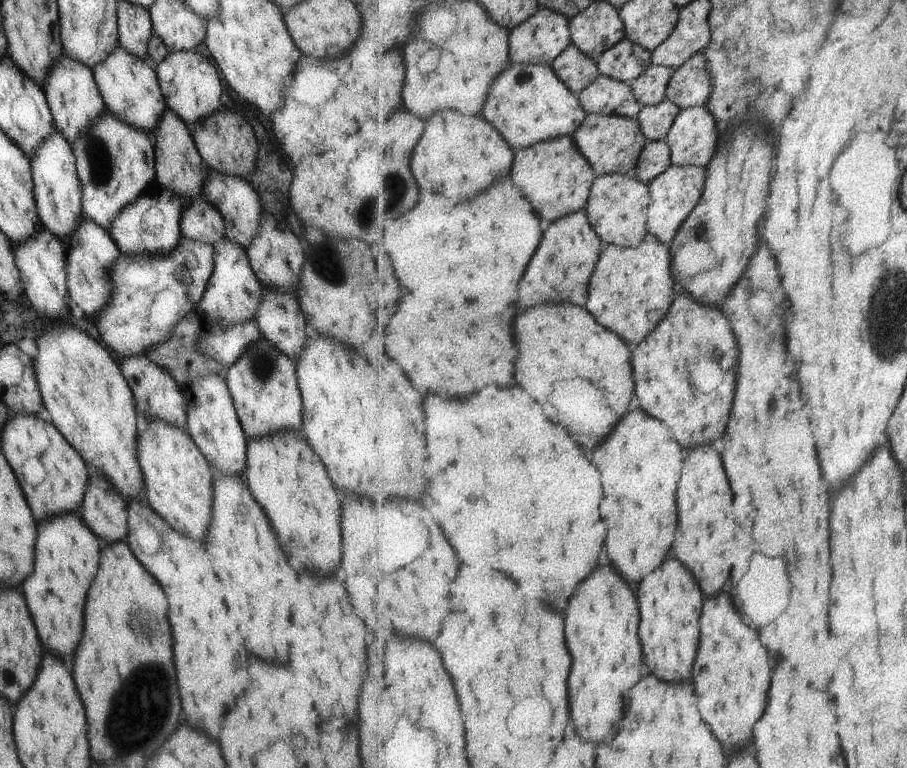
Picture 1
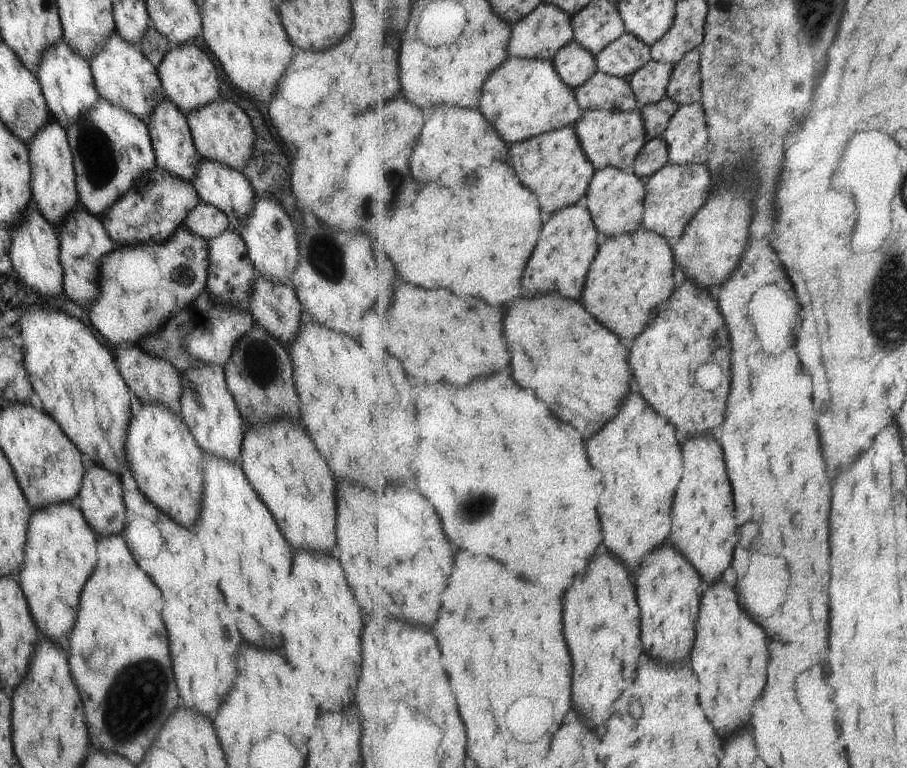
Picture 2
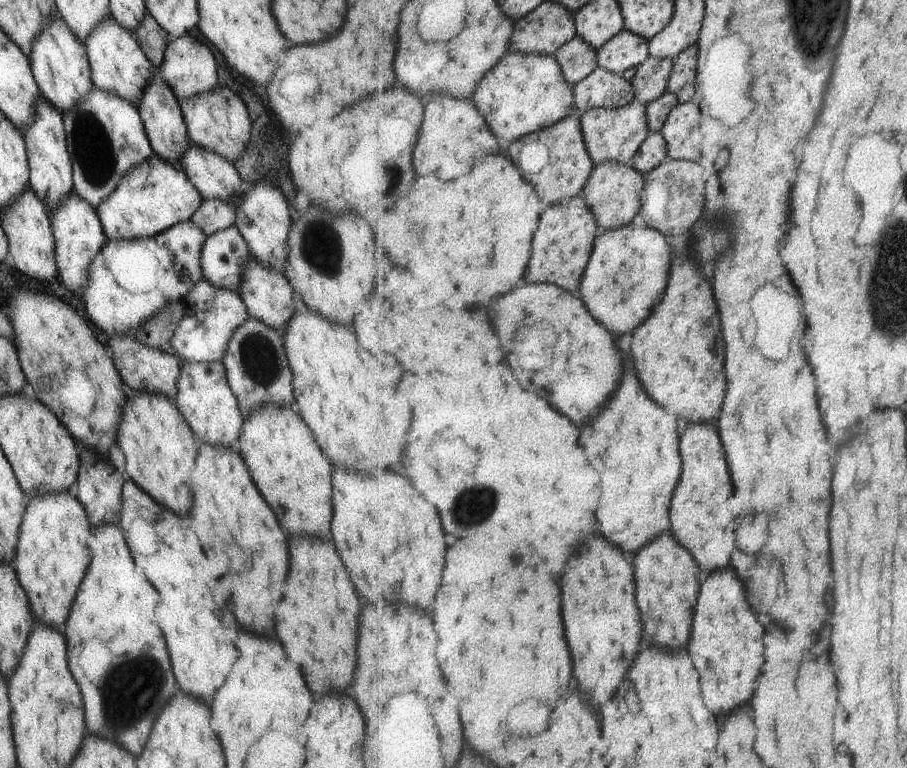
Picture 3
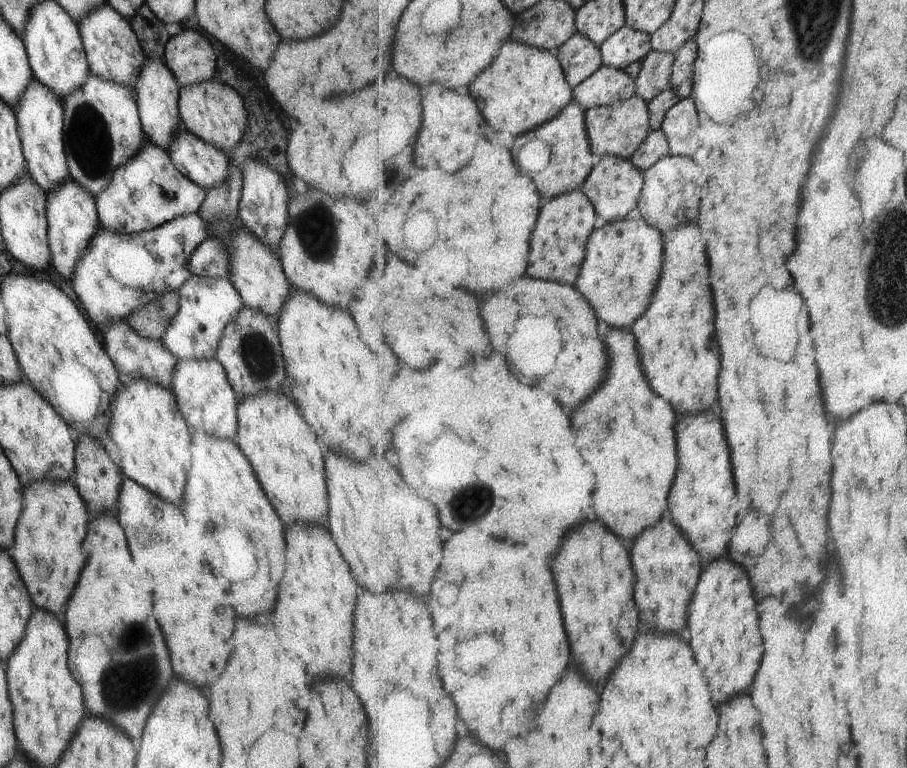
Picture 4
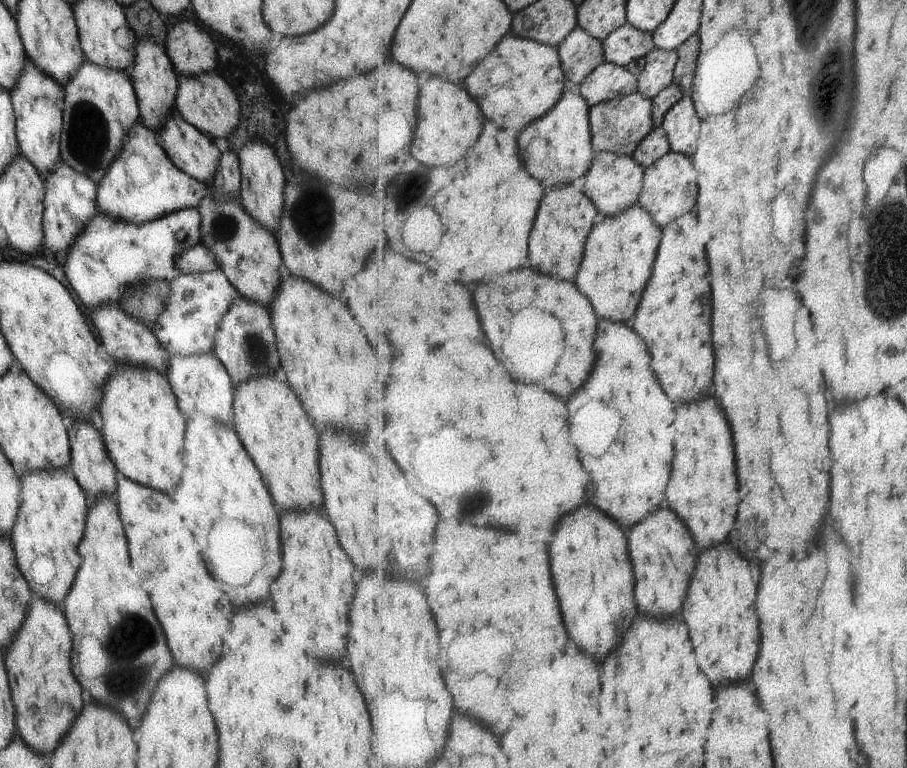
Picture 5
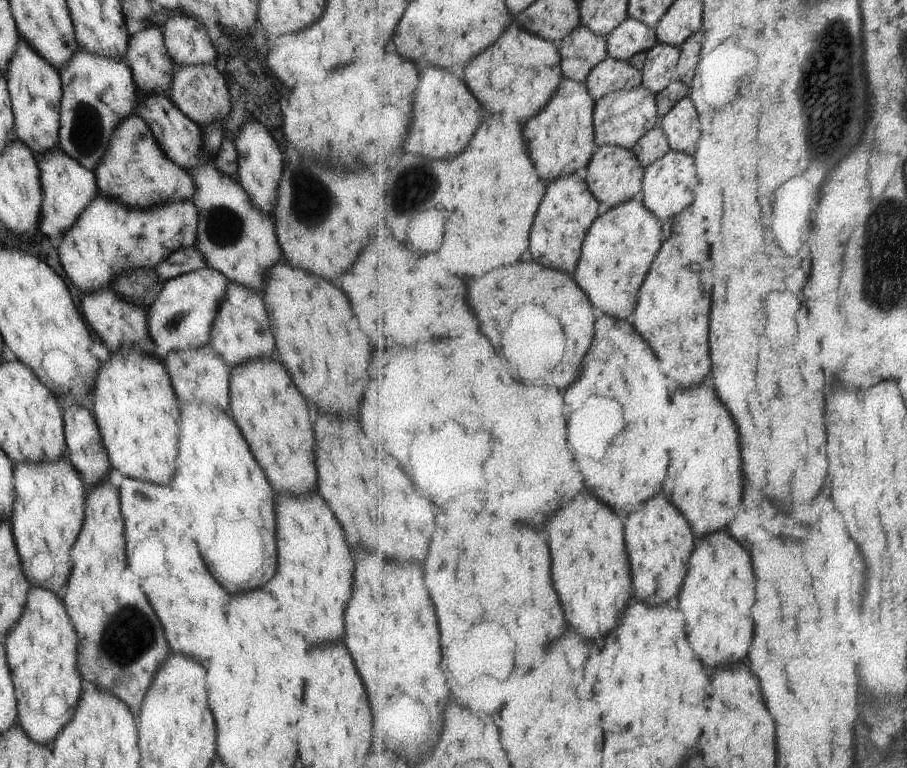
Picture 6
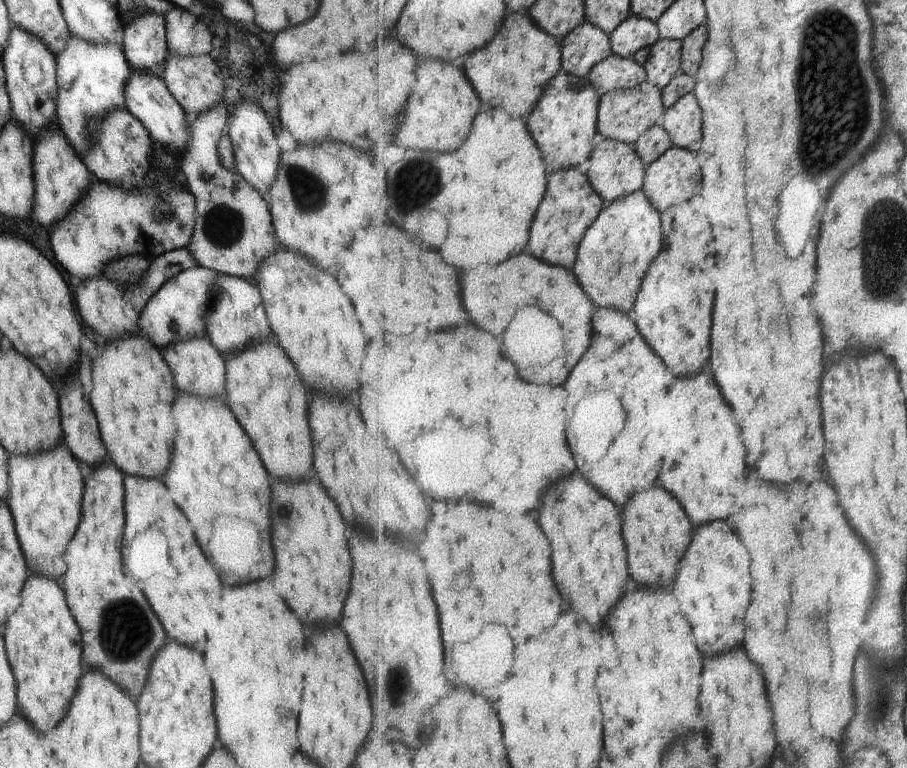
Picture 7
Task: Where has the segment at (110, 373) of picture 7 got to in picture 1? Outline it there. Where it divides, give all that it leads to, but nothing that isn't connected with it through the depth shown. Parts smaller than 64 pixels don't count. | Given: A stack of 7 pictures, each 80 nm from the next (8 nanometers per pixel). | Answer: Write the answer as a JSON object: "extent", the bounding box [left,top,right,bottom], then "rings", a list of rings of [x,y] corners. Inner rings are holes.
{"extent":[136,420,212,542],"rings":[[[164,420],[147,421],[143,434],[136,436],[136,451],[142,472],[143,501],[171,528],[191,540],[203,542],[212,505],[210,464],[184,430]]]}

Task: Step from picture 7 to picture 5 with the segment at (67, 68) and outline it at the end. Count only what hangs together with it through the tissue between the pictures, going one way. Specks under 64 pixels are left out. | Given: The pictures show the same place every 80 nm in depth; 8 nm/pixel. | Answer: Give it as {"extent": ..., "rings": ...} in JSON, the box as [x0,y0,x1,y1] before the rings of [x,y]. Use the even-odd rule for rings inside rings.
{"extent":[60,60,139,184],"rings":[[[87,60],[63,84],[60,158],[97,184],[120,151],[129,129],[139,122],[138,104],[129,71],[106,69]]]}

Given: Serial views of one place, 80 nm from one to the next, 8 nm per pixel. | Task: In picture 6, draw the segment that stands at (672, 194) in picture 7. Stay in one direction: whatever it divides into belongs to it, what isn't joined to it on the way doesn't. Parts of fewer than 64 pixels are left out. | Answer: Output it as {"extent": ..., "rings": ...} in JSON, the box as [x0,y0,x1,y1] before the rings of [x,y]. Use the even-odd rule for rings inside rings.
{"extent":[641,149,699,222],"rings":[[[671,149],[663,158],[656,163],[650,164],[644,172],[644,190],[641,192],[643,204],[651,211],[661,222],[669,220],[671,216],[683,212],[687,206],[693,204],[695,200],[695,186],[699,184],[697,178],[697,168],[695,160],[689,153]]]}

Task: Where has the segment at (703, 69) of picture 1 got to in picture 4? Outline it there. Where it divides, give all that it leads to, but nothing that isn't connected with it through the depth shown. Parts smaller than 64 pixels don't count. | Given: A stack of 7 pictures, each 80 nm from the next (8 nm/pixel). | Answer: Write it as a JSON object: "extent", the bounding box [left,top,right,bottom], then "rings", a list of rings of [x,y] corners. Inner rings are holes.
{"extent":[672,40,698,99],"rings":[[[689,40],[689,43],[677,52],[676,64],[672,67],[672,88],[681,99],[692,97],[698,52],[696,40]]]}

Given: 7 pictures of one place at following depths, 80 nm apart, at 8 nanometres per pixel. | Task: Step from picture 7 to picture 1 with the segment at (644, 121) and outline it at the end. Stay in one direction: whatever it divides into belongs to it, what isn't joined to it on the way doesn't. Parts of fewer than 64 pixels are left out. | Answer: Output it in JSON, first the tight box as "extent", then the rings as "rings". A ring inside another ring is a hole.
{"extent":[572,113,647,177],"rings":[[[599,113],[588,114],[584,123],[572,134],[572,139],[592,164],[597,177],[611,173],[634,175],[647,144],[638,119]]]}

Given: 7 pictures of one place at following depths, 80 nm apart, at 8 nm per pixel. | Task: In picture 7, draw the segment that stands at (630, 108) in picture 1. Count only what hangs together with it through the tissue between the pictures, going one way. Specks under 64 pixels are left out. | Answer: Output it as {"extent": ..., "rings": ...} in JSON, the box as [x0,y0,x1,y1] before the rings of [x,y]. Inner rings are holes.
{"extent":[588,54,648,97],"rings":[[[613,54],[597,64],[588,78],[596,85],[602,97],[608,92],[641,86],[648,80],[648,74],[644,65],[637,64],[633,57]]]}

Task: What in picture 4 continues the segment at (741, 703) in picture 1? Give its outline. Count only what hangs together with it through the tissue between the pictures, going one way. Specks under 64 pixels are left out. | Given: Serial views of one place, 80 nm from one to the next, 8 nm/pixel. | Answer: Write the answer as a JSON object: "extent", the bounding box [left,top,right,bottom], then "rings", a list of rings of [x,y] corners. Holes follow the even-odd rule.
{"extent":[689,560,765,704],"rings":[[[717,560],[705,568],[705,576],[701,576],[697,596],[693,596],[689,608],[689,632],[697,662],[705,668],[713,702],[723,704],[731,696],[747,694],[765,652],[751,580],[733,560]]]}

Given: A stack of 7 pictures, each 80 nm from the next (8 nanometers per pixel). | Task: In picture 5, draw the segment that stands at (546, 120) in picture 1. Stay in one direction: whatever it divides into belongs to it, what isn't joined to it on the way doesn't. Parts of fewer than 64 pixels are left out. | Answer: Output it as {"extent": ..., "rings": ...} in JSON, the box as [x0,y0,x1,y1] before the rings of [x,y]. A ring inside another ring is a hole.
{"extent":[465,33,565,130],"rings":[[[511,33],[504,36],[497,48],[473,70],[465,84],[486,118],[493,120],[495,110],[495,124],[501,124],[501,128],[523,130],[548,115],[560,102],[565,94],[565,78],[558,47]]]}

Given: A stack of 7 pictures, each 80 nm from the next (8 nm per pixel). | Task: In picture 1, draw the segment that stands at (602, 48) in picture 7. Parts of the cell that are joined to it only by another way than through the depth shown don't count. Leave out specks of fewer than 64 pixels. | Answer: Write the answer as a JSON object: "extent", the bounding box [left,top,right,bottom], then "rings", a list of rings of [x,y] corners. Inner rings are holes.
{"extent":[551,44,600,95],"rings":[[[573,44],[552,62],[551,67],[577,95],[600,75],[598,61]]]}

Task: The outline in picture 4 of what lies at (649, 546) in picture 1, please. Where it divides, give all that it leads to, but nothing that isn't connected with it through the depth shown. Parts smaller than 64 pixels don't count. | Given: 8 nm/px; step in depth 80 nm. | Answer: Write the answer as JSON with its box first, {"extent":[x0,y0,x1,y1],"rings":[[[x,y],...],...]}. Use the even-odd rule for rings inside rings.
{"extent":[571,328,697,540],"rings":[[[613,328],[607,336],[605,336],[605,344],[609,344],[609,352],[613,352],[613,372],[609,372],[609,380],[605,380],[605,388],[601,388],[601,392],[597,392],[597,396],[593,396],[593,400],[589,400],[589,404],[583,404],[577,411],[571,413],[571,426],[577,433],[575,443],[579,449],[580,456],[583,456],[583,460],[589,460],[589,464],[593,464],[593,472],[597,472],[597,516],[599,520],[603,520],[607,524],[607,528],[611,532],[615,532],[617,536],[621,538],[627,538],[627,540],[635,540],[643,530],[647,528],[653,528],[657,526],[663,516],[665,516],[665,510],[669,508],[669,492],[673,488],[673,482],[677,480],[677,472],[681,472],[681,456],[679,456],[679,442],[677,442],[677,424],[681,424],[685,420],[685,416],[697,416],[694,415],[682,415],[680,420],[677,420],[677,414],[675,410],[671,408],[671,404],[667,400],[663,400],[661,396],[657,396],[651,386],[647,384],[645,380],[645,374],[643,374],[643,368],[641,368],[641,362],[639,362],[639,356],[637,356],[637,344],[635,344],[635,336],[627,330],[617,330]]]}

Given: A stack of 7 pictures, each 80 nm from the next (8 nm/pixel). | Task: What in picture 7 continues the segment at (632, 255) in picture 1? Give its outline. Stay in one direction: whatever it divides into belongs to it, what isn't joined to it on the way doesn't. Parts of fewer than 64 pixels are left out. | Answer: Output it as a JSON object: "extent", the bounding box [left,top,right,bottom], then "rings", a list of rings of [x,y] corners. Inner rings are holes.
{"extent":[573,190,663,312],"rings":[[[643,190],[613,201],[601,211],[596,222],[581,240],[581,252],[573,272],[597,306],[631,312],[643,284],[643,276],[663,248],[661,216]]]}

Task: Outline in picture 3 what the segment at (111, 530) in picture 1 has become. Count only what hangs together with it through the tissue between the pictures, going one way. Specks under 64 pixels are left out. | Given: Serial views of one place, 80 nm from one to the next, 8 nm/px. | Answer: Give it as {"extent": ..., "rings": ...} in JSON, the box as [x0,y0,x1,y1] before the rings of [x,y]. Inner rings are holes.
{"extent":[73,446,124,526],"rings":[[[79,446],[79,458],[77,458],[79,467],[75,478],[76,483],[73,488],[73,495],[83,506],[87,520],[93,526],[115,524],[115,522],[120,521],[121,493],[124,481],[121,474],[113,468],[113,464],[109,460],[105,460],[105,458],[107,457],[98,452],[95,447]]]}

